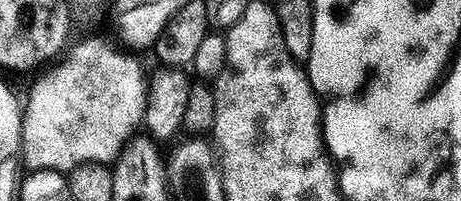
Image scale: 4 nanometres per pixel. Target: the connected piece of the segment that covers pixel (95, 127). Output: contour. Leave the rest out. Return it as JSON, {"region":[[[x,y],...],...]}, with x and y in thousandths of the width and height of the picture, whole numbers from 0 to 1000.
{"region":[[[210,174],[187,179],[193,184],[187,204],[171,209],[167,229],[161,219],[148,249],[150,289],[145,264],[139,294],[100,338],[87,368],[91,383],[74,413],[63,488],[52,488],[46,781],[52,816],[54,801],[63,816],[65,846],[115,841],[124,861],[148,866],[150,846],[174,821],[252,806],[315,597],[319,343],[315,363],[302,289],[252,244],[241,209],[226,204],[219,184],[202,179]]]}

